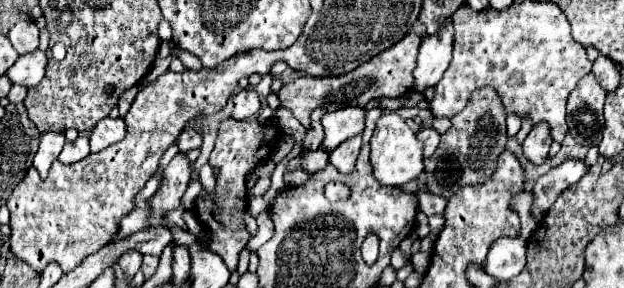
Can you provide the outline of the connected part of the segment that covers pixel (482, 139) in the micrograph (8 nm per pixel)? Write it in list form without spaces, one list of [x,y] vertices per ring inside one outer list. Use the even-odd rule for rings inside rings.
[[[480,88],[472,92],[466,108],[452,118],[452,128],[442,134],[436,152],[424,160],[428,192],[450,200],[450,196],[462,186],[480,184],[488,180],[488,176],[496,172],[498,156],[506,150],[508,138],[510,136],[506,132],[506,112],[494,88]]]

